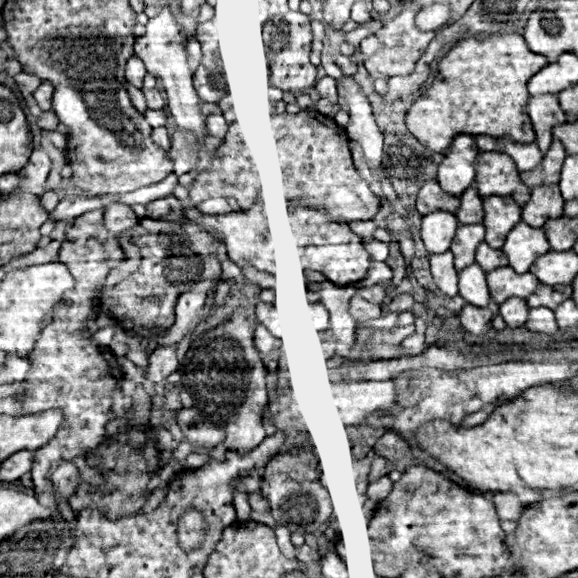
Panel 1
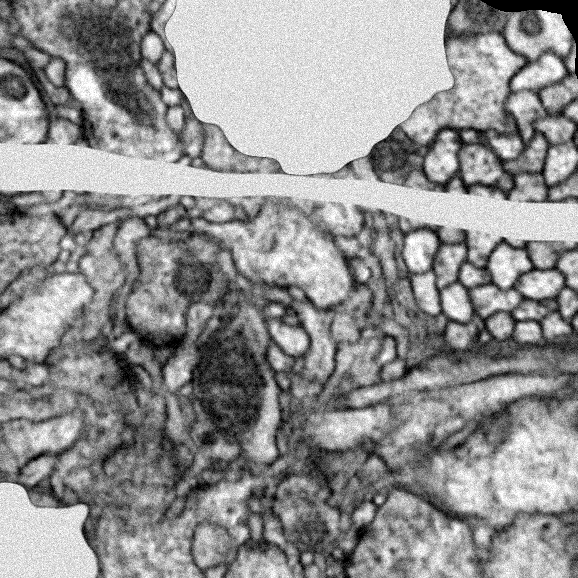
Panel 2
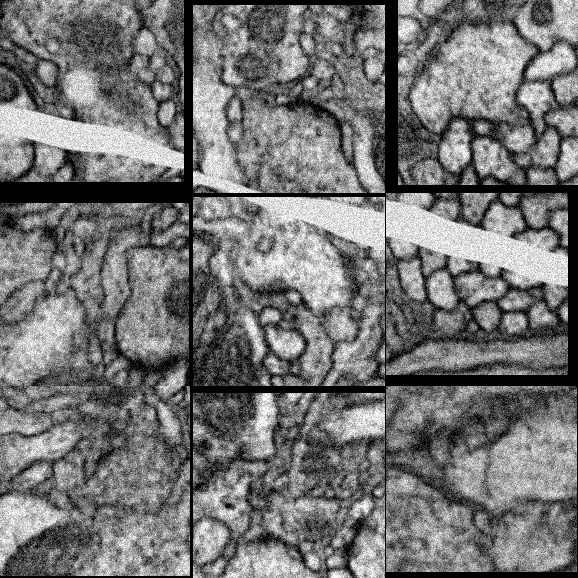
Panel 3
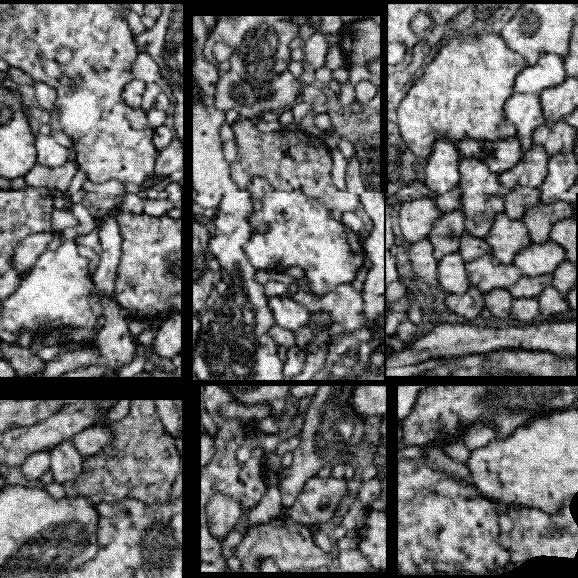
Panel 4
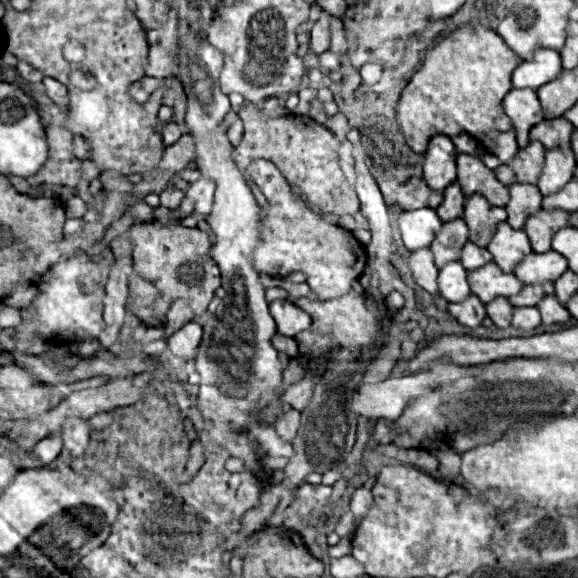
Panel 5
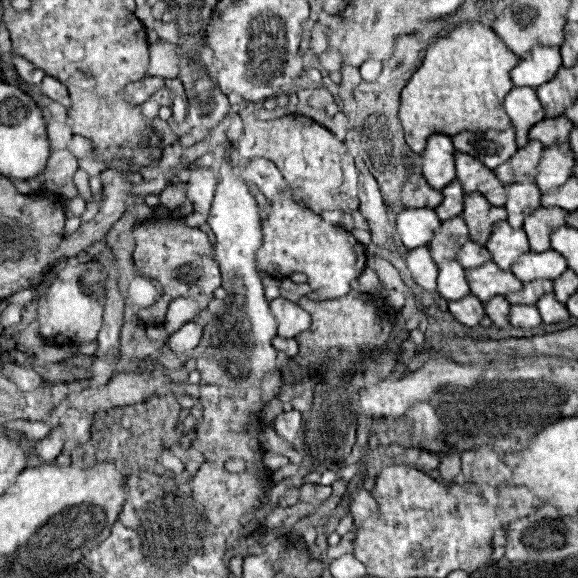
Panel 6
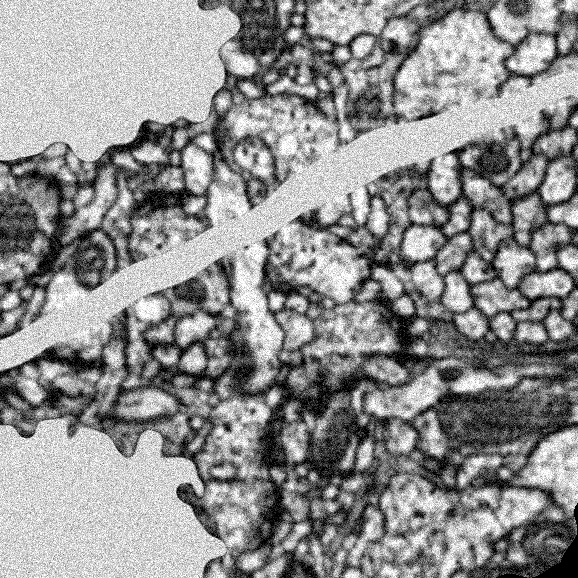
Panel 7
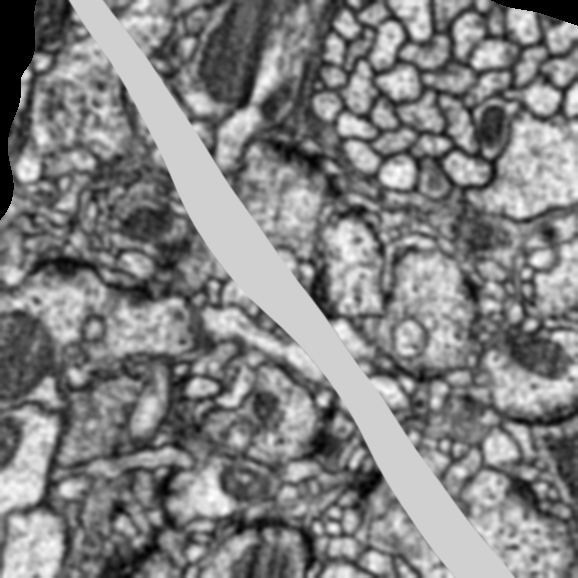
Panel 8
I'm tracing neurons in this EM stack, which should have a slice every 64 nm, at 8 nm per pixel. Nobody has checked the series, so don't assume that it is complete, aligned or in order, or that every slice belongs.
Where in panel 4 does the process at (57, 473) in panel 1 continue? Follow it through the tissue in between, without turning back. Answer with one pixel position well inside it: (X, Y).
(66, 460)

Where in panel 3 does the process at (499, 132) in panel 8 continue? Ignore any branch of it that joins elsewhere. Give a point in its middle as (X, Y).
(517, 139)

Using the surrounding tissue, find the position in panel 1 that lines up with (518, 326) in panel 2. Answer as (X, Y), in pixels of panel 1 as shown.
(531, 313)

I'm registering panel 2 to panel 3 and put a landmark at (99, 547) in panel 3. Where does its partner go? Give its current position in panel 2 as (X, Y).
(105, 548)

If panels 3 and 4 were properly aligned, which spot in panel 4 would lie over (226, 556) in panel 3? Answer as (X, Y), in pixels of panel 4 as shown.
(238, 534)

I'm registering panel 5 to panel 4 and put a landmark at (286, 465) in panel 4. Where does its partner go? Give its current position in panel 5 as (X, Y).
(278, 471)

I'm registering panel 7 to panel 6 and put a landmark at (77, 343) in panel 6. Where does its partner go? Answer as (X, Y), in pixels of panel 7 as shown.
(83, 357)

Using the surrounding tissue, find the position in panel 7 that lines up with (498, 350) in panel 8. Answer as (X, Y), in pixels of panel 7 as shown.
(256, 61)

